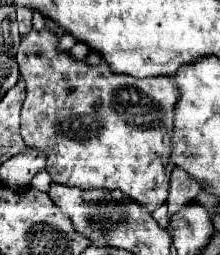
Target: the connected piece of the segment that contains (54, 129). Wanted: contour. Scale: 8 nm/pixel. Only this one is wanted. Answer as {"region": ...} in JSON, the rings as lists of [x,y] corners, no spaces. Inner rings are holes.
{"region":[[[32,30],[22,36],[18,46],[20,78],[26,82],[26,100],[22,104],[22,128],[20,134],[30,148],[38,148],[46,154],[46,170],[52,182],[78,186],[78,188],[120,188],[126,196],[140,204],[156,208],[168,196],[168,182],[174,170],[170,162],[170,136],[174,104],[178,100],[178,86],[168,76],[132,78],[128,74],[104,72],[104,84],[94,82],[98,88],[86,86],[86,76],[92,74],[92,66],[86,60],[76,60],[70,52],[58,50],[58,34],[52,30]]]}

